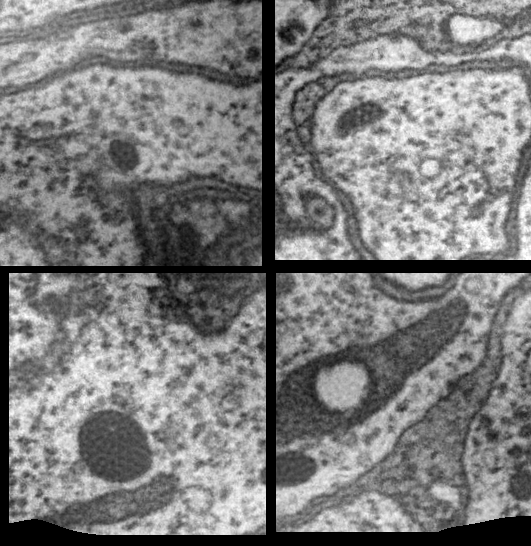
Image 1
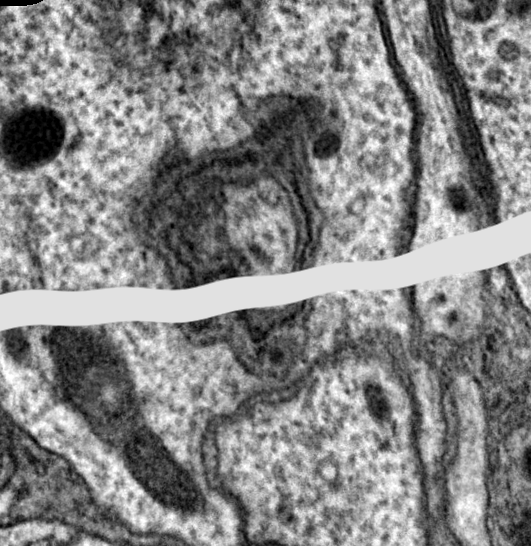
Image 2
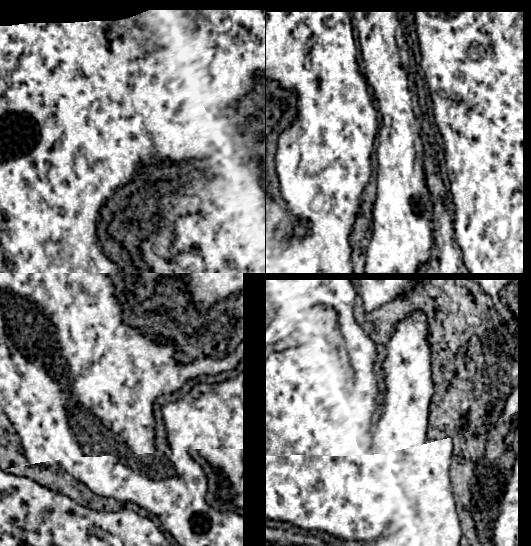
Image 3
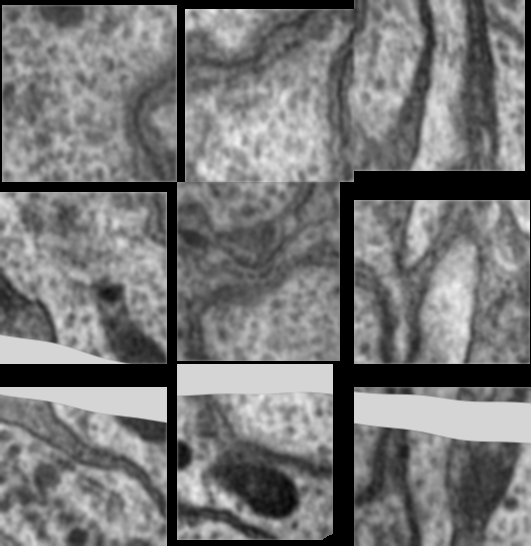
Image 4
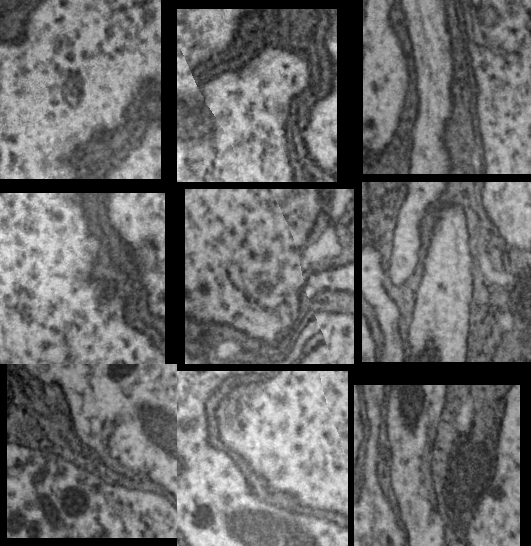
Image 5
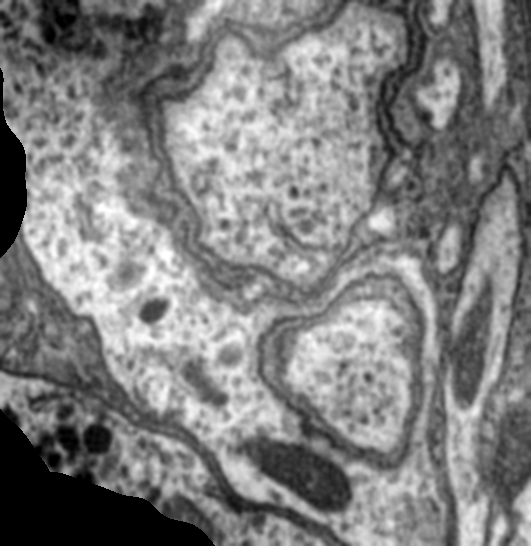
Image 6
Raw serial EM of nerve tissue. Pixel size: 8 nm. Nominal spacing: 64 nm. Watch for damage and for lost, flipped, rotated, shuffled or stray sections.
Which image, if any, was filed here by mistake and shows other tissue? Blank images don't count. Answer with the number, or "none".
none

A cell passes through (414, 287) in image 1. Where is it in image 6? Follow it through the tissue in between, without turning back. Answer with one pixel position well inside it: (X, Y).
(356, 370)

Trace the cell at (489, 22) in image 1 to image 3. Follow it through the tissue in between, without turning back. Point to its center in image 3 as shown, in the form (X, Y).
(401, 433)

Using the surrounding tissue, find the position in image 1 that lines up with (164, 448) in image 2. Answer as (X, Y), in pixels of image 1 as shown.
(406, 328)

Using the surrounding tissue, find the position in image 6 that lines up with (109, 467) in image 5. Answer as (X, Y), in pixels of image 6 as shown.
(134, 407)

